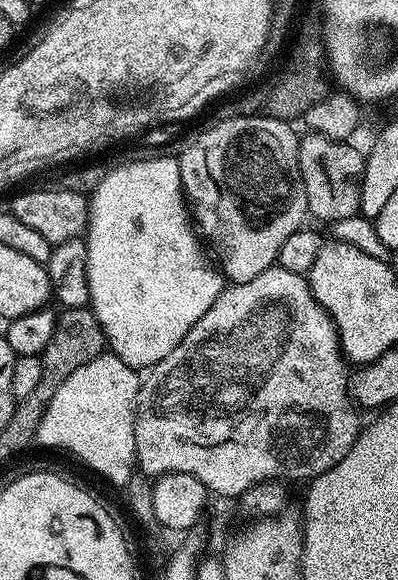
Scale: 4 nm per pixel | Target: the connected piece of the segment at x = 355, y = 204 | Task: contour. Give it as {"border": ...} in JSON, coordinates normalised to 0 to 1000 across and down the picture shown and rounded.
{"border":[[[791,229],[766,234],[754,240],[754,297],[769,326],[776,372],[832,388],[897,369],[905,362],[905,321],[915,310],[917,262],[882,253],[882,245],[859,240]]]}

